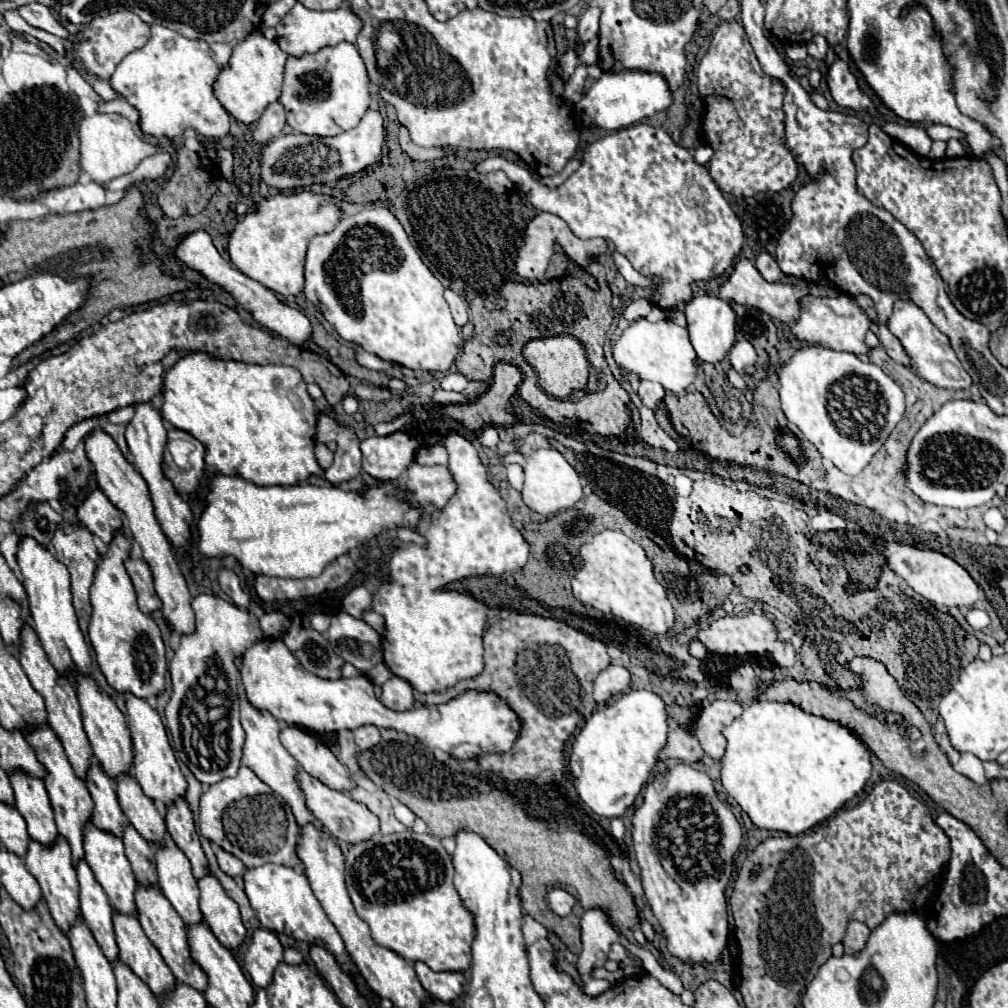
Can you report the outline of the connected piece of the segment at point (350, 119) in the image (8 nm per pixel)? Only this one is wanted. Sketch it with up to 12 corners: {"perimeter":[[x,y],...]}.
{"perimeter":[[350,42],[288,56],[280,104],[294,132],[336,136],[370,106]]}

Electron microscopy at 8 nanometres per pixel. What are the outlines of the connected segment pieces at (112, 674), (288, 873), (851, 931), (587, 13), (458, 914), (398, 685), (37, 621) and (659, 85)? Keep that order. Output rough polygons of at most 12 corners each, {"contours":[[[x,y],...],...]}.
{"contours":[[[116,534],[90,588],[88,636],[110,688],[146,700],[168,666]],[[286,866],[246,870],[264,928],[324,946],[354,978],[338,930],[306,876]],[[848,924],[842,940],[846,954],[856,954],[866,946],[870,928]],[[590,6],[578,20],[578,40],[598,36],[600,8]],[[442,842],[350,846],[346,888],[376,944],[468,970],[474,918]],[[394,676],[382,684],[380,700],[392,710],[410,710],[414,690]],[[20,540],[34,630],[60,676],[90,676],[70,574]],[[604,72],[574,108],[620,130],[672,106],[662,74]]]}

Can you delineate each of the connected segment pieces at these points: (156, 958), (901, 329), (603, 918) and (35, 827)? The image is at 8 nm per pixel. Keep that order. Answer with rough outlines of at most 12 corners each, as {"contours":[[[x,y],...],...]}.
{"contours":[[[114,912],[120,960],[164,998],[176,978],[132,916]],[[910,300],[890,332],[910,368],[938,388],[970,388],[948,336]],[[600,908],[580,918],[578,970],[604,966],[610,946],[630,942]],[[12,772],[16,810],[42,846],[58,838],[44,782]]]}

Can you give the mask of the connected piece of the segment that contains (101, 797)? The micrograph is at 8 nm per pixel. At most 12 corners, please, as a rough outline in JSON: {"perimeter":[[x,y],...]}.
{"perimeter":[[98,764],[86,786],[94,806],[92,824],[120,838],[126,816],[112,780]]}

